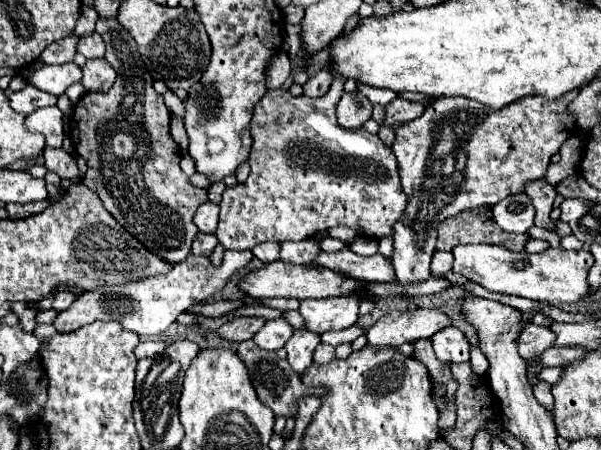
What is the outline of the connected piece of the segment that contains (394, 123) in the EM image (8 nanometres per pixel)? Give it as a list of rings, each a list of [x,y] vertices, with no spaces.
[[[395,98],[391,100],[387,106],[385,106],[385,120],[383,120],[383,126],[395,130],[415,118],[419,118],[423,114],[425,106],[419,104],[419,102],[409,102],[409,100],[403,100],[403,98]]]

